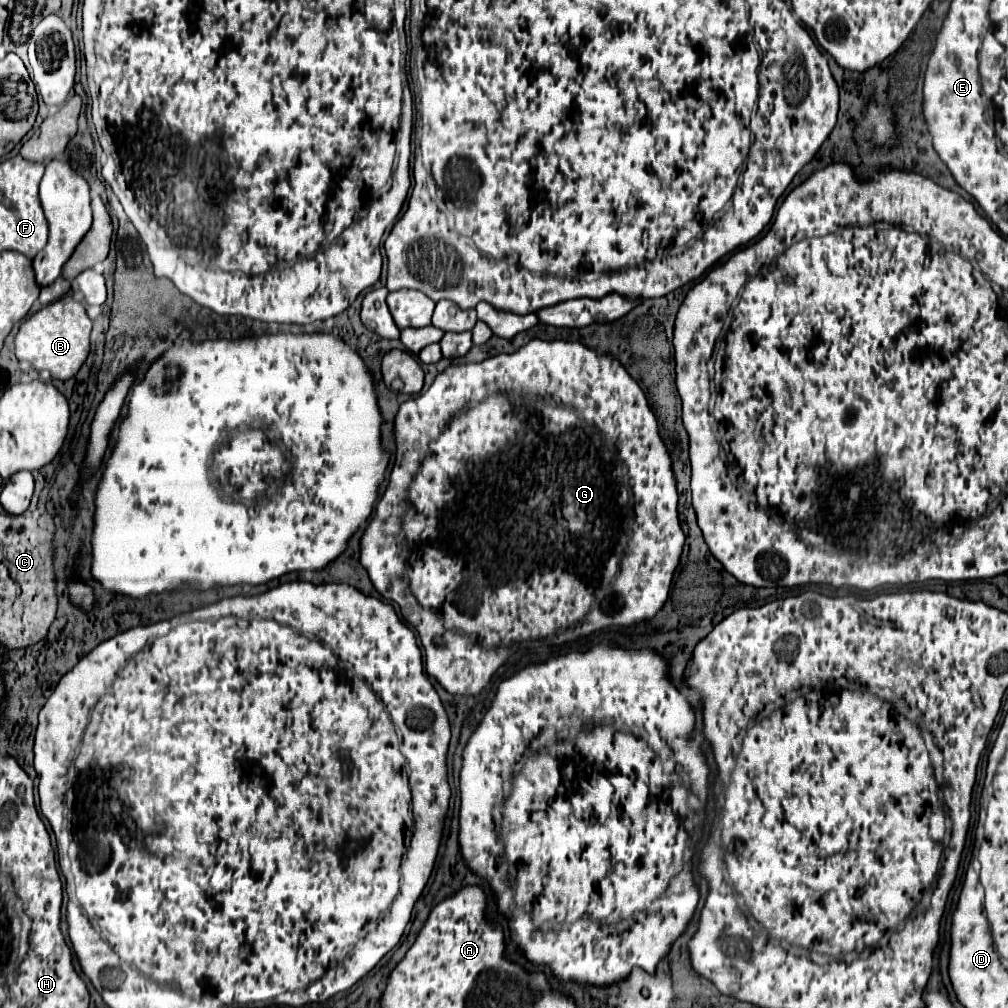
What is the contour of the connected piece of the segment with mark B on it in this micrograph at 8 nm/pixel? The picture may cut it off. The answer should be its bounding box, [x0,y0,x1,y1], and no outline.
[16,295,92,379]

